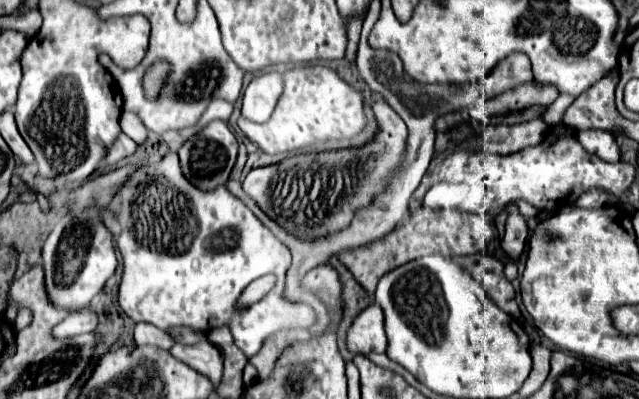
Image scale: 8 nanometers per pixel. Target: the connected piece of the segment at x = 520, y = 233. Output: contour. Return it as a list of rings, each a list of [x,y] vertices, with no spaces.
[[[511,201],[505,207],[505,211],[510,215],[508,215],[506,233],[504,233],[504,239],[502,239],[502,247],[504,247],[504,251],[506,251],[512,259],[516,259],[516,257],[522,253],[524,243],[526,243],[526,239],[528,239],[528,235],[530,235],[528,219],[522,217],[518,211],[510,213],[514,209],[518,210],[516,205],[514,205],[514,201]]]

